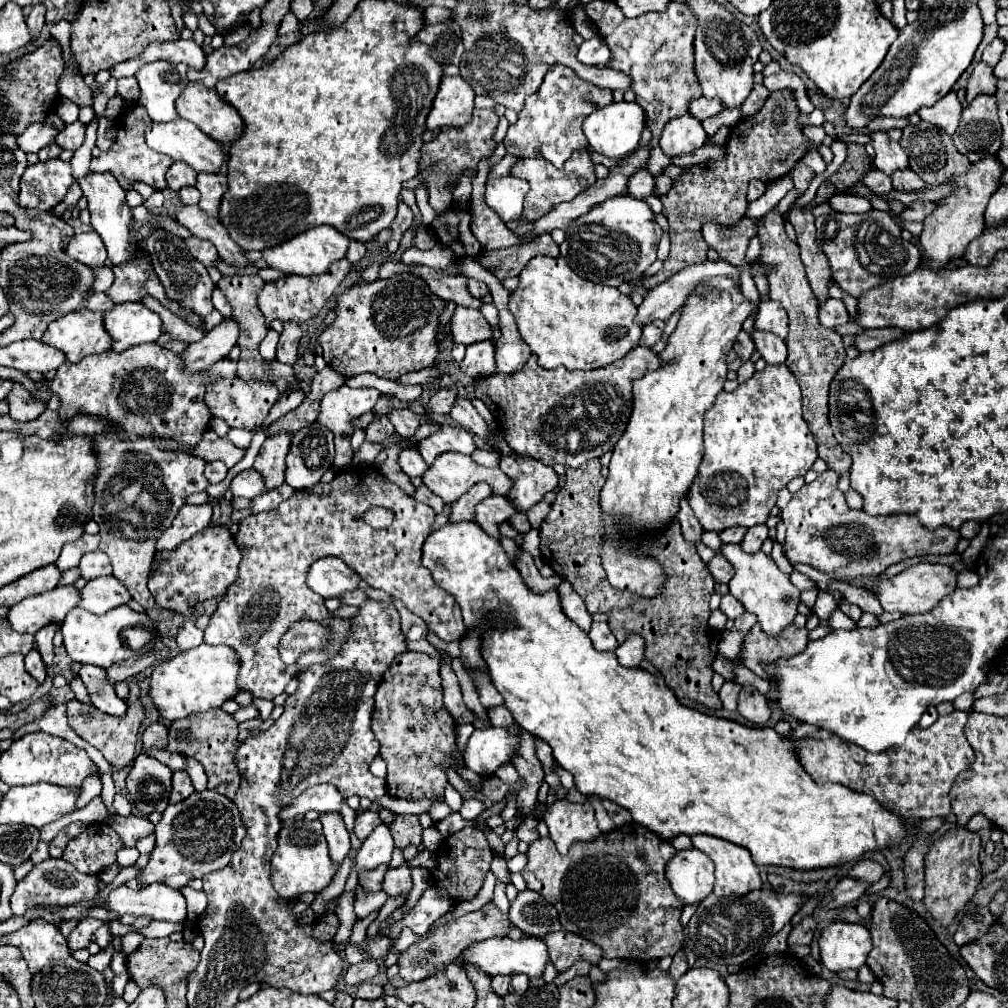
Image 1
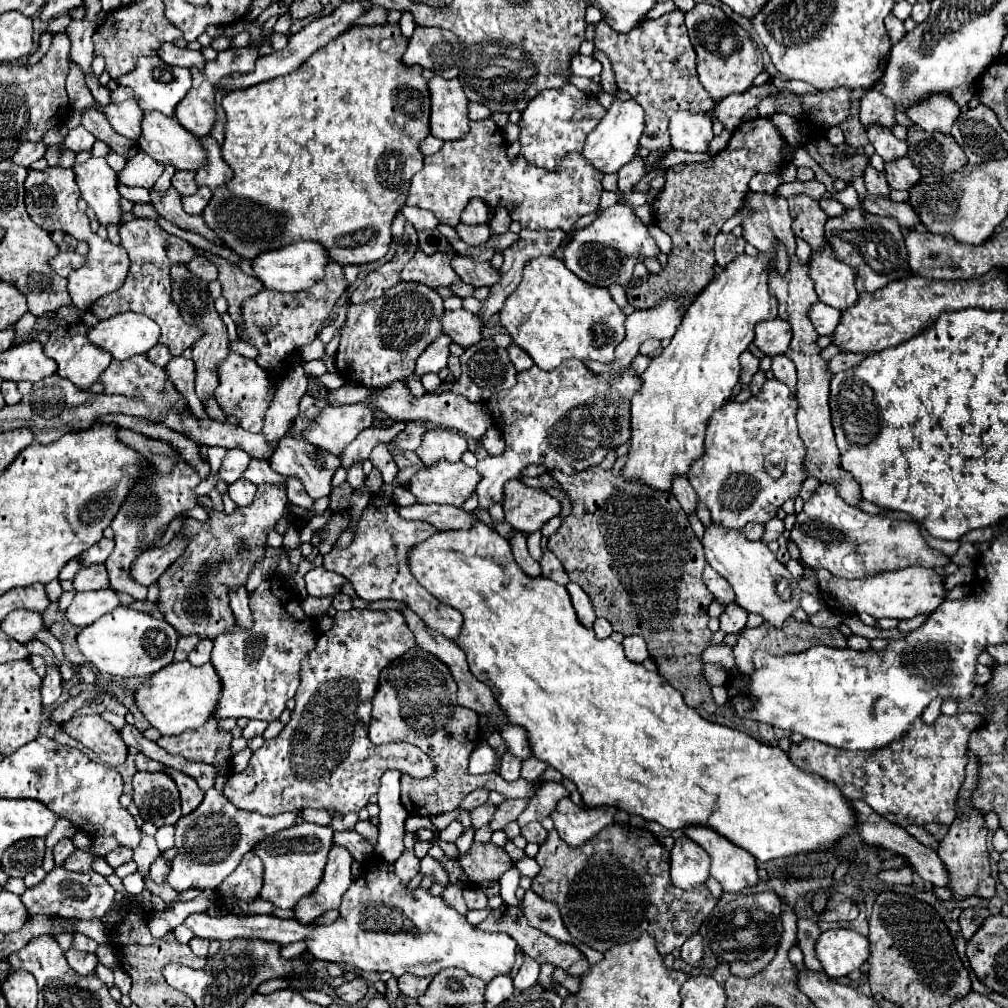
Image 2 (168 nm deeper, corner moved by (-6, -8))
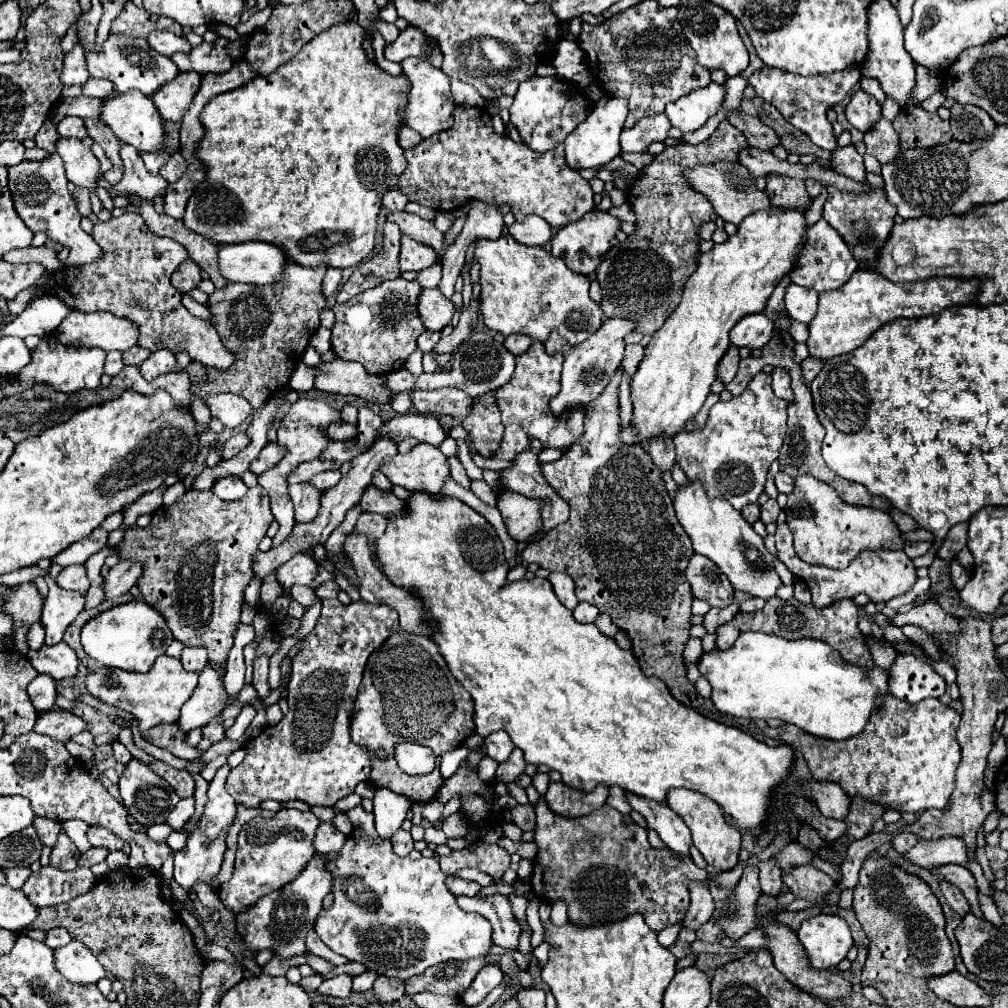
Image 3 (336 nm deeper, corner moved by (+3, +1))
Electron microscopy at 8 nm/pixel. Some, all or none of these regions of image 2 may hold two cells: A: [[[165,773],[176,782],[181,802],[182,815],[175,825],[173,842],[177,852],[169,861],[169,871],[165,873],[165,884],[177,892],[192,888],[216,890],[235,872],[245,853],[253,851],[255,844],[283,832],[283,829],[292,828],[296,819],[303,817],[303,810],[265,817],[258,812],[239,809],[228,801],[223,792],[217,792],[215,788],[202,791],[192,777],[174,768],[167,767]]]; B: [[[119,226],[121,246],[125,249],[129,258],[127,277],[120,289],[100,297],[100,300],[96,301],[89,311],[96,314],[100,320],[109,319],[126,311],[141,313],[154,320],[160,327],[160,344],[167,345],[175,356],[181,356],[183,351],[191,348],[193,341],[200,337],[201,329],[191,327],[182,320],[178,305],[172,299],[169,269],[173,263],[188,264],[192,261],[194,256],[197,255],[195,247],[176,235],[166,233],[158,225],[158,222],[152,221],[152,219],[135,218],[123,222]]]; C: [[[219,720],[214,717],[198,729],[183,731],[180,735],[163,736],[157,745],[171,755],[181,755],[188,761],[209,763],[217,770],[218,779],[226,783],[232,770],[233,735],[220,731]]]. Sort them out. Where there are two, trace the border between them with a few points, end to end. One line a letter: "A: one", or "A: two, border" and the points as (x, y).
A: two, border (205, 792), (203, 798), (193, 811), (182, 815)
B: one
C: one

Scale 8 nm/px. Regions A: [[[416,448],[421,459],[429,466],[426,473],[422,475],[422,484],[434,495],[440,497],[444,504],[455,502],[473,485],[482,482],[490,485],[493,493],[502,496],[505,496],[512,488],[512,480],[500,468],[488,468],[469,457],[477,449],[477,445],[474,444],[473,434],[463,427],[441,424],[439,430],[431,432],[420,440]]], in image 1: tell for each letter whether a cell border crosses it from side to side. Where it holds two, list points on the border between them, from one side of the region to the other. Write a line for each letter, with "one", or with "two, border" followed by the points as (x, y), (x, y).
A: two, border (468, 456), (461, 452), (440, 452), (428, 465)

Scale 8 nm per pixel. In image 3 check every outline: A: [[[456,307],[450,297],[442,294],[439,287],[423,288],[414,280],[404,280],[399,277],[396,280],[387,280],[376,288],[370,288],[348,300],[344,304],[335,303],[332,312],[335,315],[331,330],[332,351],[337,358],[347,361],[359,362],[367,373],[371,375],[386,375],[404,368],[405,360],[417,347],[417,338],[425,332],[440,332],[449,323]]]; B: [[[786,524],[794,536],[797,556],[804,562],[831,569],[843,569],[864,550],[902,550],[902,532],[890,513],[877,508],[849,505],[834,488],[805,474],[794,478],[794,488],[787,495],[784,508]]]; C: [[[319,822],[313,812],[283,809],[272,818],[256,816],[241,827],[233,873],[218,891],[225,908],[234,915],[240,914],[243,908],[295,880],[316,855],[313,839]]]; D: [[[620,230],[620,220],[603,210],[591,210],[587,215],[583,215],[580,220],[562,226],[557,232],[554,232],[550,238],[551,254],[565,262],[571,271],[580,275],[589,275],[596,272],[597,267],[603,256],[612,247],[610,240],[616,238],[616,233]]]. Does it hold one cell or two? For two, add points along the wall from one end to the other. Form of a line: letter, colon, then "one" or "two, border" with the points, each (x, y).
A: two, border (421, 289), (416, 297), (416, 309), (419, 318), (426, 328)
B: one
C: one
D: one

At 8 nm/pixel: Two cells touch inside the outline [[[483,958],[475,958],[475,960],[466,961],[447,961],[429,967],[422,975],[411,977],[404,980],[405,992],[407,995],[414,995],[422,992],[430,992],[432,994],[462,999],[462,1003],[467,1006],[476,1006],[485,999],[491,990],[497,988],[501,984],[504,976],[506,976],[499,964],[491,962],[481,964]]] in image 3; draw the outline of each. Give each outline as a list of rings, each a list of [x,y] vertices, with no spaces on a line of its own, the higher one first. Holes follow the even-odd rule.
[[[483,958],[466,961],[447,961],[429,967],[422,975],[404,980],[407,995],[422,992],[462,999],[467,988],[472,984]]]
[[[495,962],[485,964],[483,968],[480,968],[467,991],[464,992],[462,1003],[471,1007],[481,1003],[491,990],[501,984],[504,976],[506,975],[502,972],[499,964],[495,964]]]

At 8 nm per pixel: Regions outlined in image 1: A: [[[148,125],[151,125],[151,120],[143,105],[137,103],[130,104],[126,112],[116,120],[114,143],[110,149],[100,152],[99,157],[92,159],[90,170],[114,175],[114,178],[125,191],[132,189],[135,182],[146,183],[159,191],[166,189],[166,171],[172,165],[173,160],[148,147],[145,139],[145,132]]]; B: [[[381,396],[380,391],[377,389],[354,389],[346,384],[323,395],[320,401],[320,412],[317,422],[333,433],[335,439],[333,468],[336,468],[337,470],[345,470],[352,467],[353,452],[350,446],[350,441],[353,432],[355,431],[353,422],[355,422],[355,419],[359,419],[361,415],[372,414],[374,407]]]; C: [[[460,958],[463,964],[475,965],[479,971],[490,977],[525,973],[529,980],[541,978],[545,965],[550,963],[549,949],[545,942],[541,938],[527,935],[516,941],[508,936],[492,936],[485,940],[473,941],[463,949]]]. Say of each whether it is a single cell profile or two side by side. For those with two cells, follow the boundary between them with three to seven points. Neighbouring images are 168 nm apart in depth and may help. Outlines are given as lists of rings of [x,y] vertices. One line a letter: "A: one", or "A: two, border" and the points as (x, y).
A: one
B: one
C: one

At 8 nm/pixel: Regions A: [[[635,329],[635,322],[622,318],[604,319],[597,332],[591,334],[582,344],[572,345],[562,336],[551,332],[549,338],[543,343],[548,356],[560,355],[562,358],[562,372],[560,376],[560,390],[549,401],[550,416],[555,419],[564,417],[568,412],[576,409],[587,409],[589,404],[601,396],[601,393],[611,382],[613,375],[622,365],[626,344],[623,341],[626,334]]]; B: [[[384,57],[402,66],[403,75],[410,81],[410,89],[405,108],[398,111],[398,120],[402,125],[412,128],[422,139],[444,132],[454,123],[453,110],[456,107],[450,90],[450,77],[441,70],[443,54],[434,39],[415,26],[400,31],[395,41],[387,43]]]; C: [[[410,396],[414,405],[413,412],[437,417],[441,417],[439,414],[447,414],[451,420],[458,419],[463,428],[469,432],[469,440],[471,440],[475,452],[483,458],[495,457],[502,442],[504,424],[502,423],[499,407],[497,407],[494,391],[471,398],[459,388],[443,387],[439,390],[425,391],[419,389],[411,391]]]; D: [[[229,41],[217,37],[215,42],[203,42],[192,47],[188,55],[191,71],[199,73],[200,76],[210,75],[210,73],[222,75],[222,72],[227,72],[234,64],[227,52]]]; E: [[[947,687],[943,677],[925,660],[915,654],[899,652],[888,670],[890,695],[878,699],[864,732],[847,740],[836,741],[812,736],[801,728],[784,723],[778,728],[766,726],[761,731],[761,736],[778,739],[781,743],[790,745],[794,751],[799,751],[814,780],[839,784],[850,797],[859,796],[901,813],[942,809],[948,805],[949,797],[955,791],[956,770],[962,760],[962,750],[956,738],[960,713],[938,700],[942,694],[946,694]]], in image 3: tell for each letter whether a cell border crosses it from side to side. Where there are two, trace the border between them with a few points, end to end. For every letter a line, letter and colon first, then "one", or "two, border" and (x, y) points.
A: one
B: two, border (399, 62), (409, 56), (416, 56), (425, 59), (440, 69)
C: two, border (473, 398), (470, 409), (462, 423)
D: one
E: two, border (890, 695), (892, 694), (909, 703), (914, 703), (930, 696), (938, 698)

